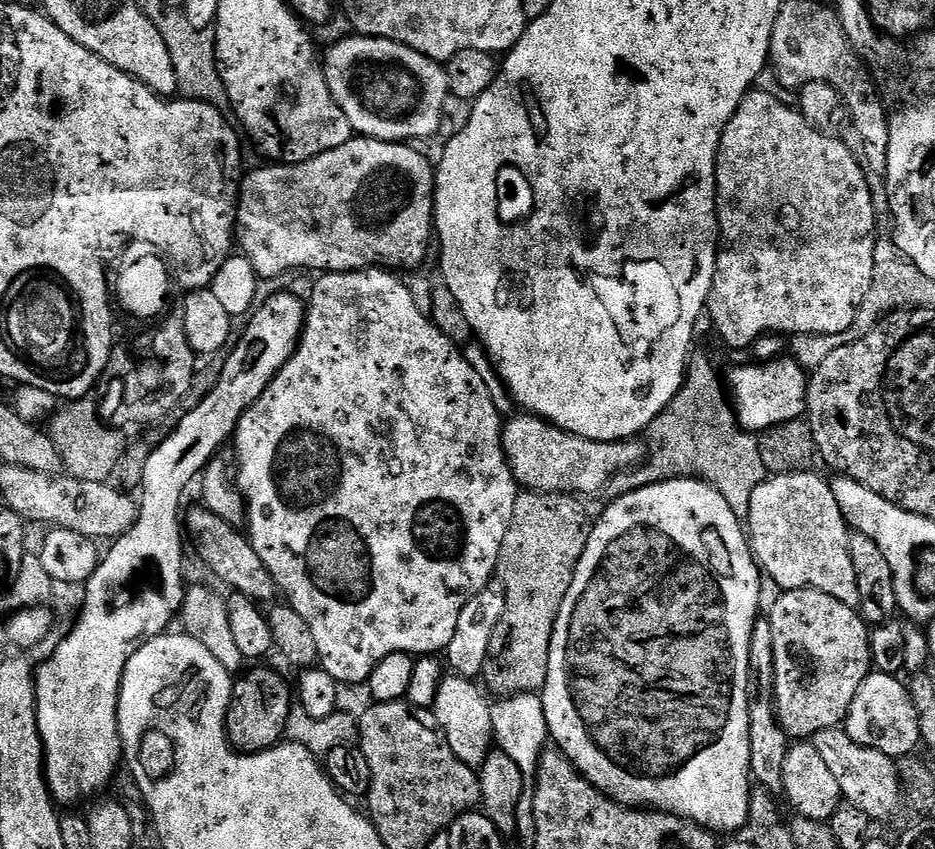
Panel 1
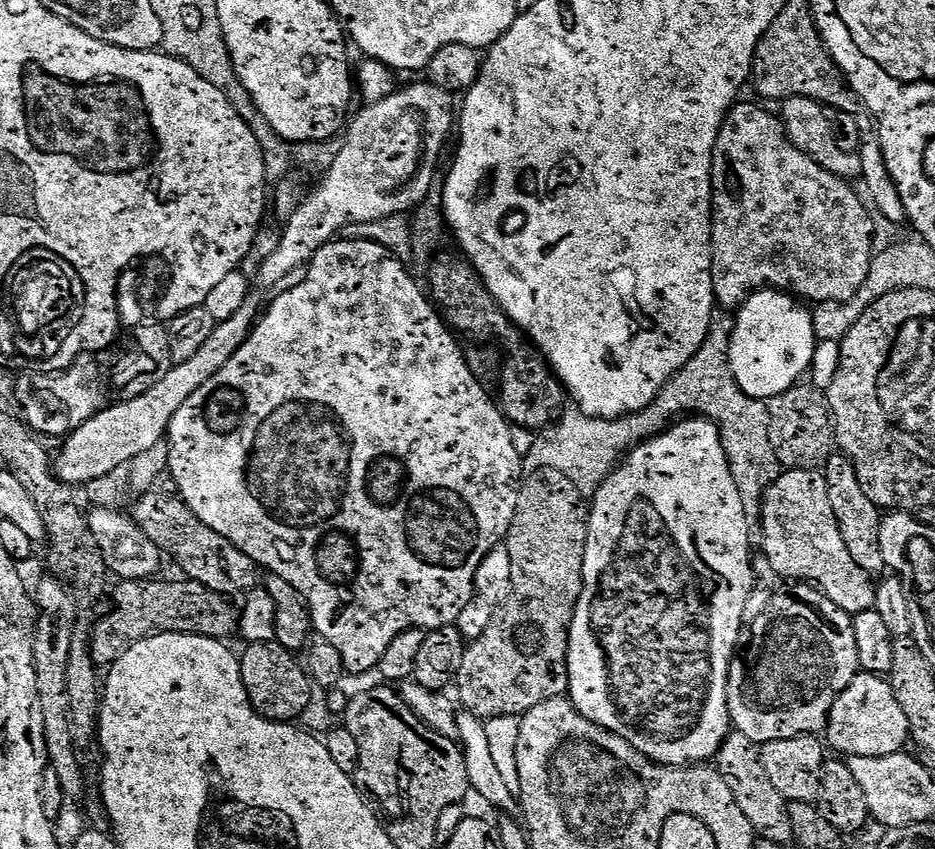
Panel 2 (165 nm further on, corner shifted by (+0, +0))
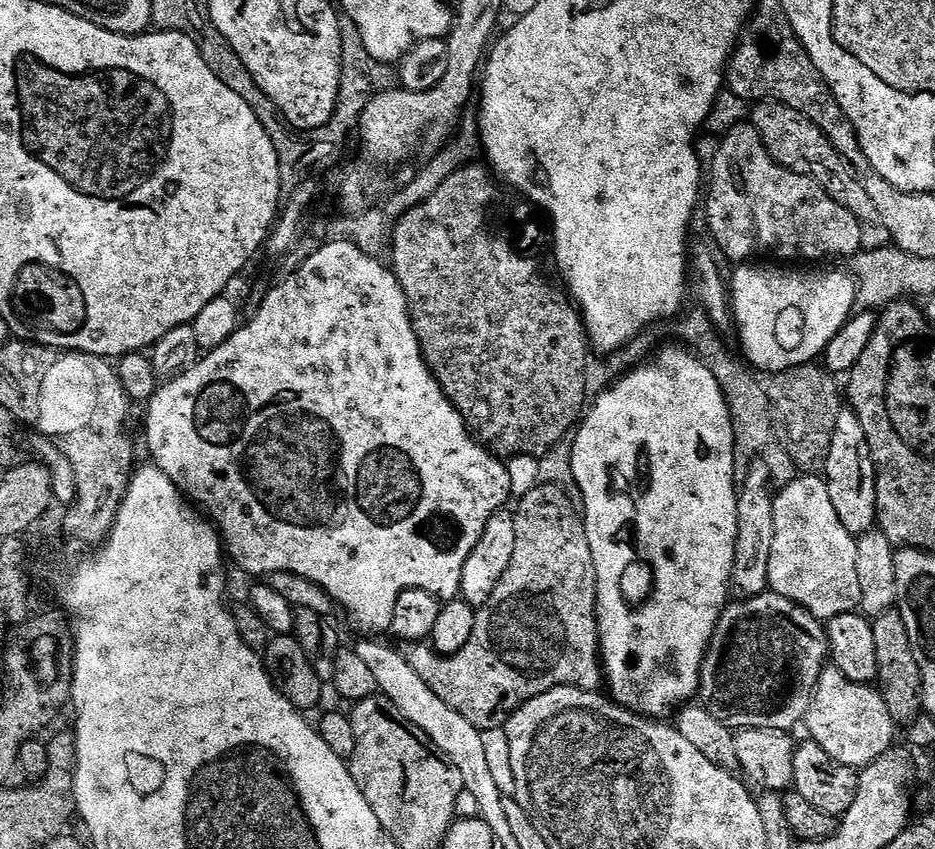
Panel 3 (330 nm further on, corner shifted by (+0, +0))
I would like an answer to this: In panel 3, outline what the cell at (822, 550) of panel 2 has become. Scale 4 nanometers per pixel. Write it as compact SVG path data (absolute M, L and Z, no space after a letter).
M800 474L794 482L783 485L775 497L769 589L782 598L790 598L790 602L802 606L821 622L833 620L838 614L857 611L862 594L862 586L858 586L857 537L852 536L850 530L846 530L846 526L842 526L842 521L838 519L834 502L830 502L828 481L816 474Z

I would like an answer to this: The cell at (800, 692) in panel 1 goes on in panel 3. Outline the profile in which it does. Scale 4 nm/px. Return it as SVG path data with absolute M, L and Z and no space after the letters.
M769 590L762 593L761 596L755 596L749 600L737 599L725 607L723 614L718 618L716 629L708 643L708 653L704 656L704 665L700 667L698 700L706 710L710 710L710 714L714 714L714 718L718 718L733 730L757 728L758 730L782 730L791 733L795 724L803 725L805 723L812 695L816 692L816 683L820 680L820 675L824 672L829 660L828 633L825 625L818 618L814 618L814 614L810 614L802 606L790 602L790 598L782 598L777 592Z

